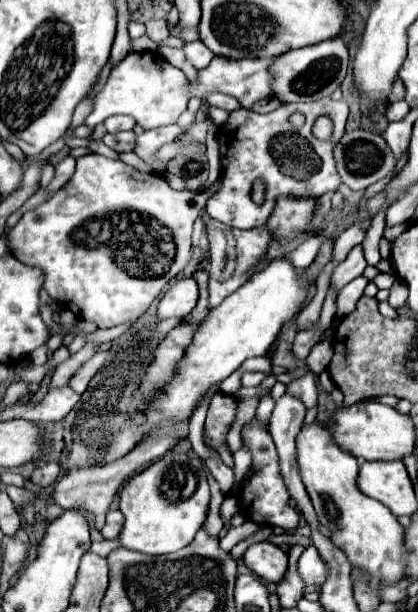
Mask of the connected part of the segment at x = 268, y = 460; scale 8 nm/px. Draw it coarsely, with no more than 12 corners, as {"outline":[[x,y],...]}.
{"outline":[[252,419],[242,435],[252,451],[238,495],[258,525],[294,531],[300,513],[280,475],[270,433]]}

